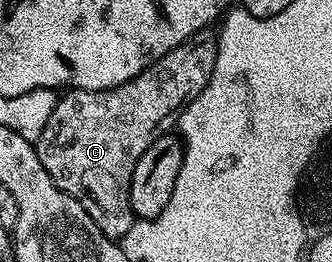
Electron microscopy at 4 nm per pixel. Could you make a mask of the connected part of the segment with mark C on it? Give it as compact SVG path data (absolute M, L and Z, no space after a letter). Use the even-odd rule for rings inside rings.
M211 29L199 30L178 44L178 48L166 52L162 60L150 64L150 68L134 76L134 80L126 80L126 84L109 90L69 89L57 97L54 112L50 112L50 120L46 120L46 128L42 128L42 136L34 144L38 160L42 160L42 168L50 172L50 180L54 180L62 192L74 196L74 200L86 208L90 220L98 224L107 238L121 240L130 230L134 215L128 193L134 176L134 164L138 164L142 152L146 152L154 140L169 133L179 123L180 113L196 99L202 88L206 88L214 72L216 40L217 35Z

